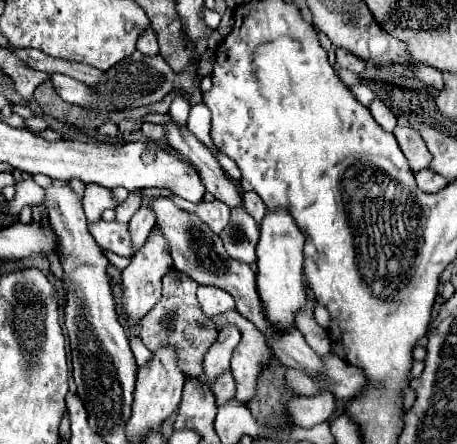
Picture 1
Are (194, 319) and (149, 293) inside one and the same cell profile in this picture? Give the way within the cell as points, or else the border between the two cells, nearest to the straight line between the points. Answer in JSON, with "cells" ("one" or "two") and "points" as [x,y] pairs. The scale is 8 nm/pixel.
{"cells":"two","points":[[138,336],[138,328],[140,328],[144,316],[160,301],[164,274],[173,267]]}

